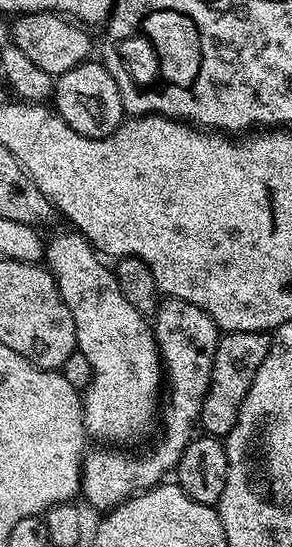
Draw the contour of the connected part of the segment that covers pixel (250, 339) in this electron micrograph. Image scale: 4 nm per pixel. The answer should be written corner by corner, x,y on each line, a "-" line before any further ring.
264,330
225,332
218,337
215,360
211,368
211,384
203,400
199,423
200,429
208,437
223,440
231,432
231,428
235,428
235,420
239,420
239,408
251,388
251,380
255,380
259,364
263,364
263,360
269,355
270,341
270,335

